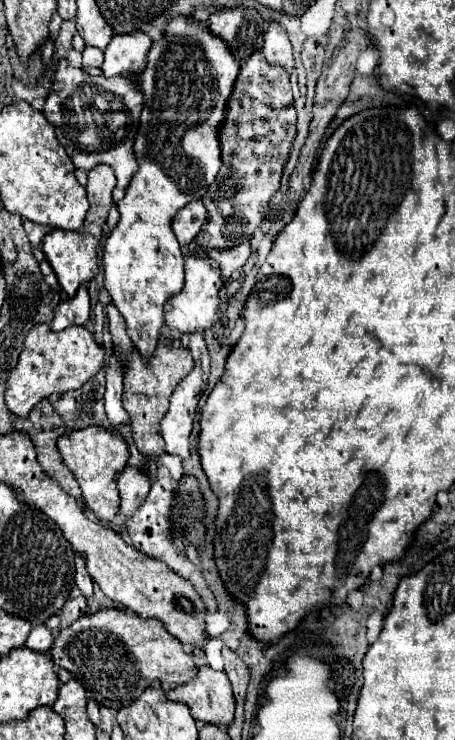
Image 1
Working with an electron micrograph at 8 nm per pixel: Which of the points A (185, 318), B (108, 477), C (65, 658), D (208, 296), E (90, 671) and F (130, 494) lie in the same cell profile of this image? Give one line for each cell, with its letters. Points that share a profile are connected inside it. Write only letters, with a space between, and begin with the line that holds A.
A D
B
C E
F

